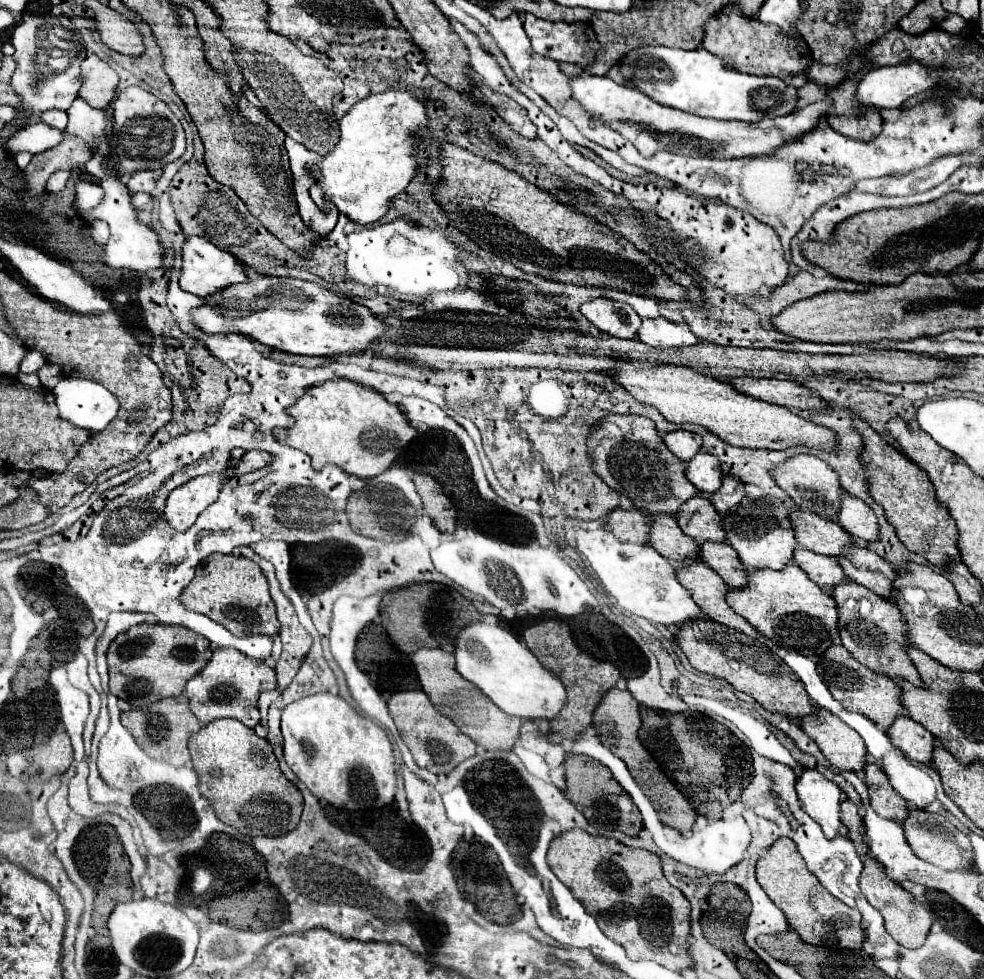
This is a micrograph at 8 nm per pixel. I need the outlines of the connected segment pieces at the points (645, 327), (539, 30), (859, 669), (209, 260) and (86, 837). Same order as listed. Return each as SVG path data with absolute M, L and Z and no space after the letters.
M664 317L658 319L644 319L642 327L638 331L638 339L650 347L686 347L686 345L696 345L698 339L696 335L686 327L672 323Z
M532 13L524 15L524 29L526 35L532 41L532 49L540 55L546 55L554 61L566 61L566 63L576 63L582 69L586 69L590 63L594 63L594 55L600 51L598 39L594 29L590 27L588 21L576 21L576 23L564 23L564 21L544 21L540 17L534 17Z
M834 645L824 653L824 657L818 665L818 673L824 679L824 683L828 685L828 689L832 691L832 695L848 711L866 715L868 719L872 719L874 723L878 723L882 727L890 727L894 723L894 719L898 719L902 715L908 717L908 711L902 707L902 689L892 679L886 679L884 675L874 675L868 667L858 663L844 649L844 645Z
M188 237L186 243L184 243L184 249L182 249L182 257L184 257L184 269L182 269L182 275L180 275L180 287L188 293L198 295L198 297L214 295L214 293L218 293L226 287L236 285L236 283L248 283L244 263L240 263L228 251L214 247L204 237Z
M94 825L80 833L76 845L74 845L74 859L80 875L96 889L94 899L94 913L92 913L92 927L96 933L108 935L106 921L120 901L132 899L132 881L130 881L130 859L124 853L124 847L114 831L112 825Z

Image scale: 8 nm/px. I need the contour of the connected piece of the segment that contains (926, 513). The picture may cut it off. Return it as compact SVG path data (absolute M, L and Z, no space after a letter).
M854 419L854 427L858 427L858 433L866 439L862 463L866 463L870 493L884 507L890 523L894 523L898 531L898 539L906 545L906 549L922 555L936 567L948 567L950 561L960 559L956 523L942 501L938 501L926 471L890 447L876 431L870 431L862 419Z

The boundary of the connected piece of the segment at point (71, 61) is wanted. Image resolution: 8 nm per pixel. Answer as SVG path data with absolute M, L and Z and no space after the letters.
M28 15L12 31L12 45L16 49L14 59L18 63L12 85L18 95L24 99L24 107L18 109L24 117L40 117L48 109L68 109L80 91L80 63L86 59L84 39L78 31L72 29L70 19L60 15Z

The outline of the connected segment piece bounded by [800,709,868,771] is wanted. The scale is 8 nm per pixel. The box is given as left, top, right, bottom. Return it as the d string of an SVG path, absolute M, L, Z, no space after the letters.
M816 709L816 715L808 715L802 723L802 729L820 745L820 749L824 751L824 757L842 771L864 771L862 767L866 765L866 745L862 741L862 737L848 727L846 723L842 723L836 715L832 715L826 709Z

